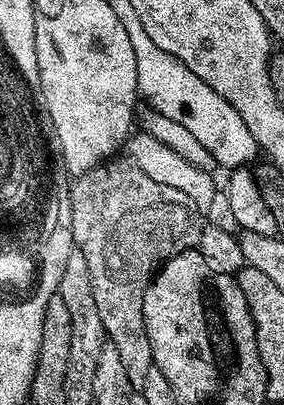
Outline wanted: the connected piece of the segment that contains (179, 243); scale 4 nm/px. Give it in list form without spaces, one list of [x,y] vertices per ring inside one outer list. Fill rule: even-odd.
[[[107,160],[100,166],[93,166],[88,173],[77,175],[73,179],[74,187],[70,190],[68,204],[72,208],[74,245],[88,264],[92,296],[96,296],[96,308],[109,345],[116,348],[120,364],[124,364],[124,372],[128,372],[128,380],[141,388],[148,377],[148,368],[154,366],[152,344],[148,344],[148,332],[144,328],[144,292],[163,262],[197,247],[204,219],[192,196],[184,196],[184,192],[168,188],[168,184],[156,184],[156,180],[144,176],[134,162],[118,161]]]

